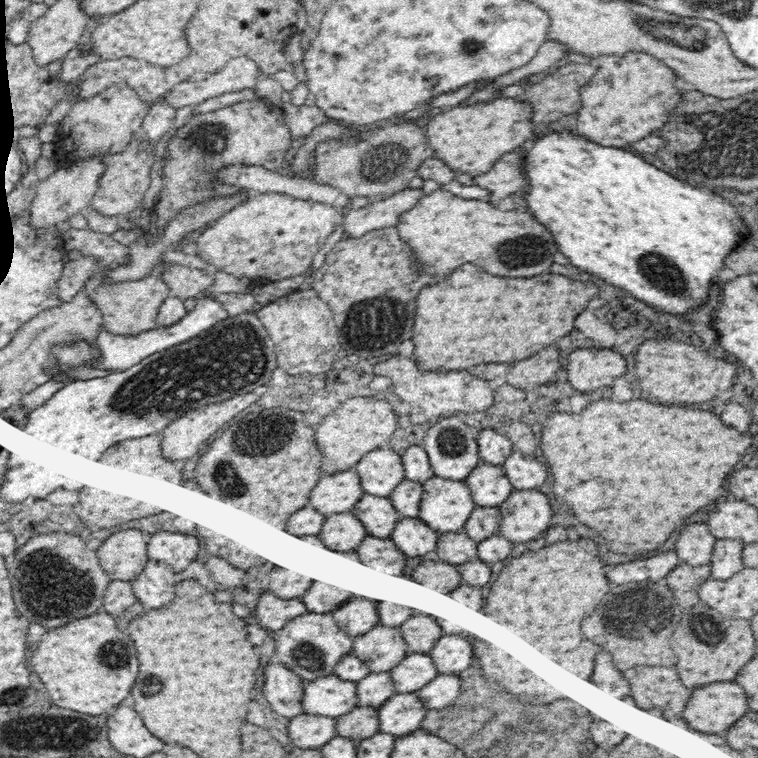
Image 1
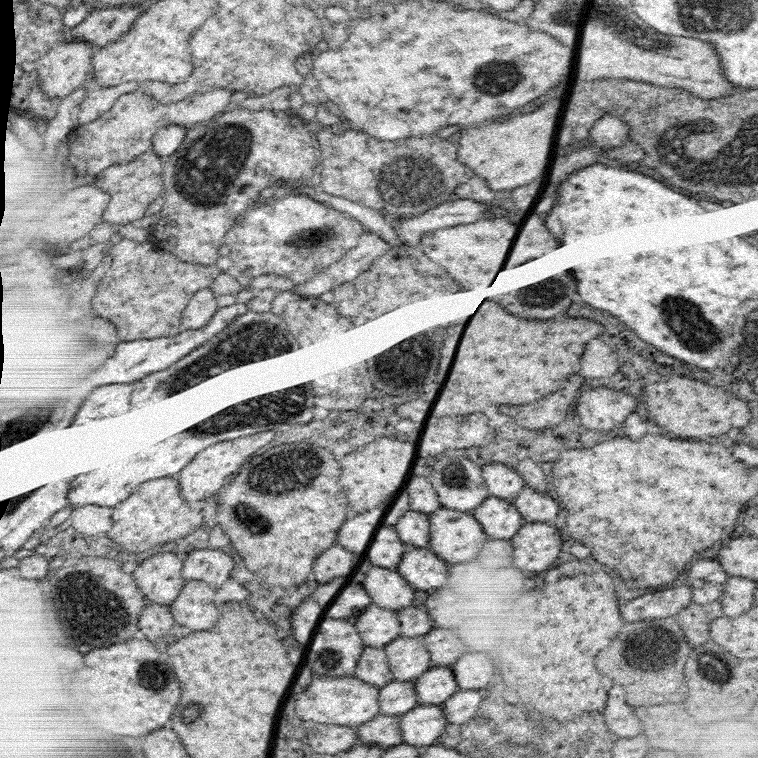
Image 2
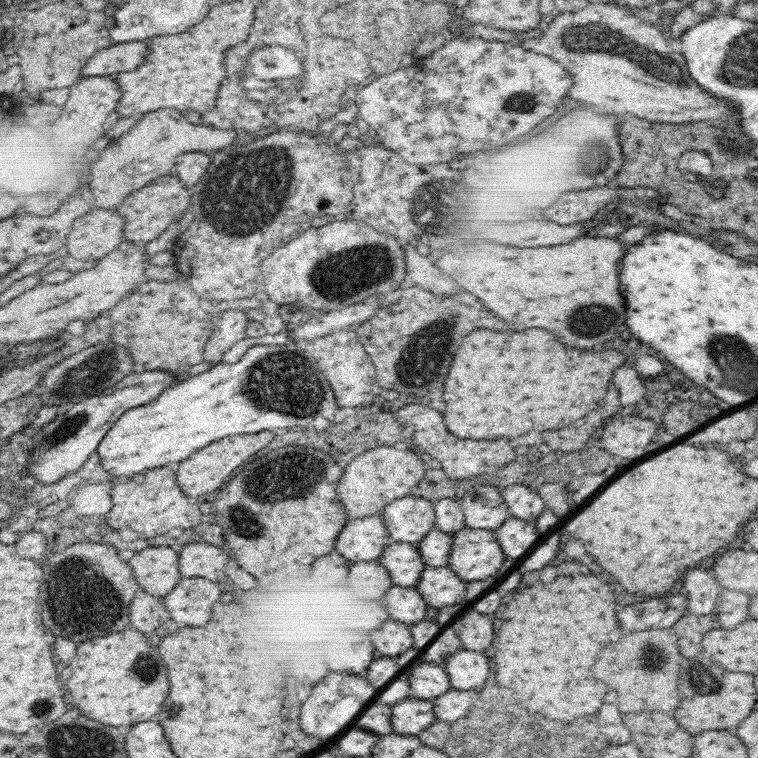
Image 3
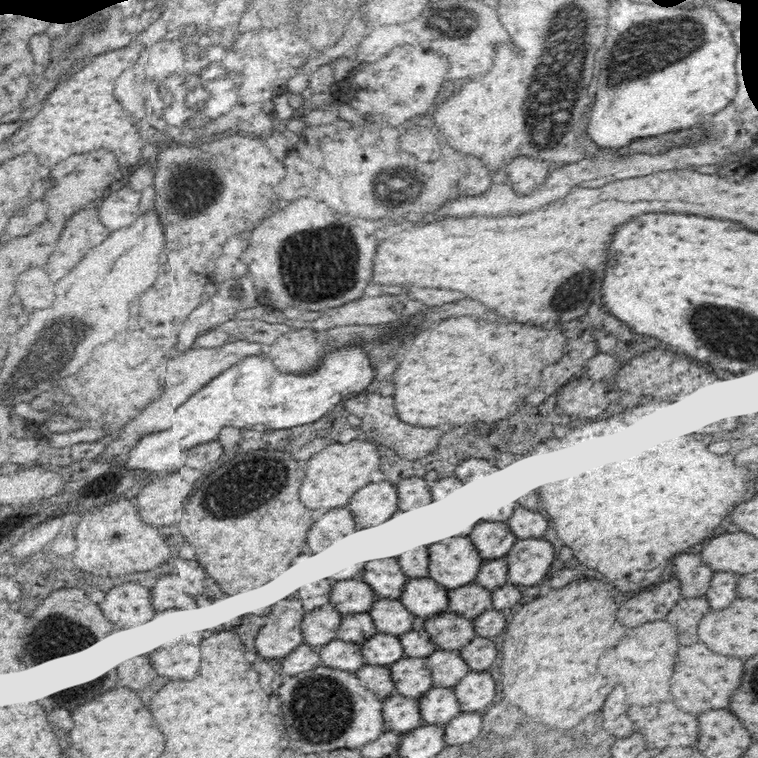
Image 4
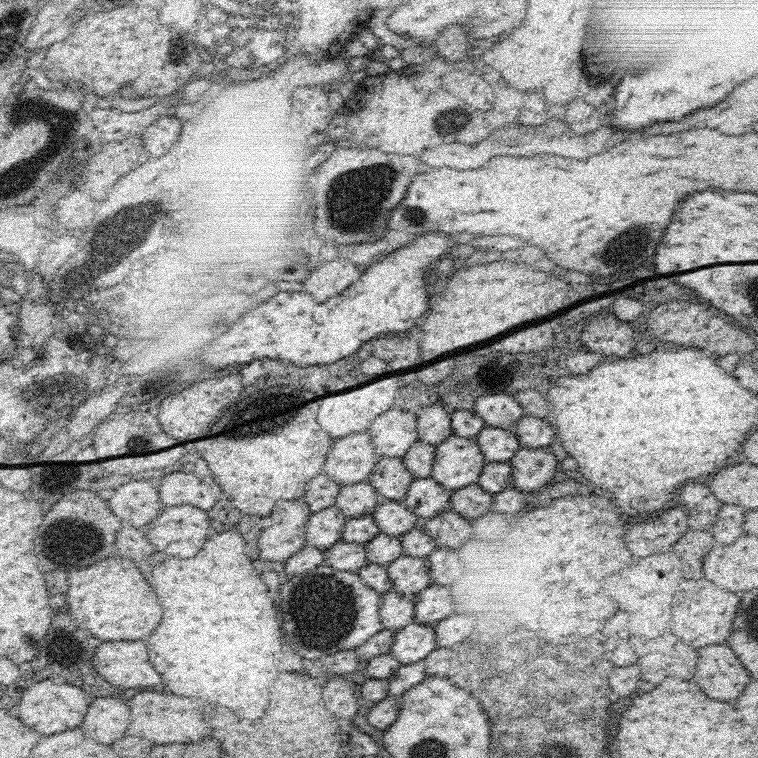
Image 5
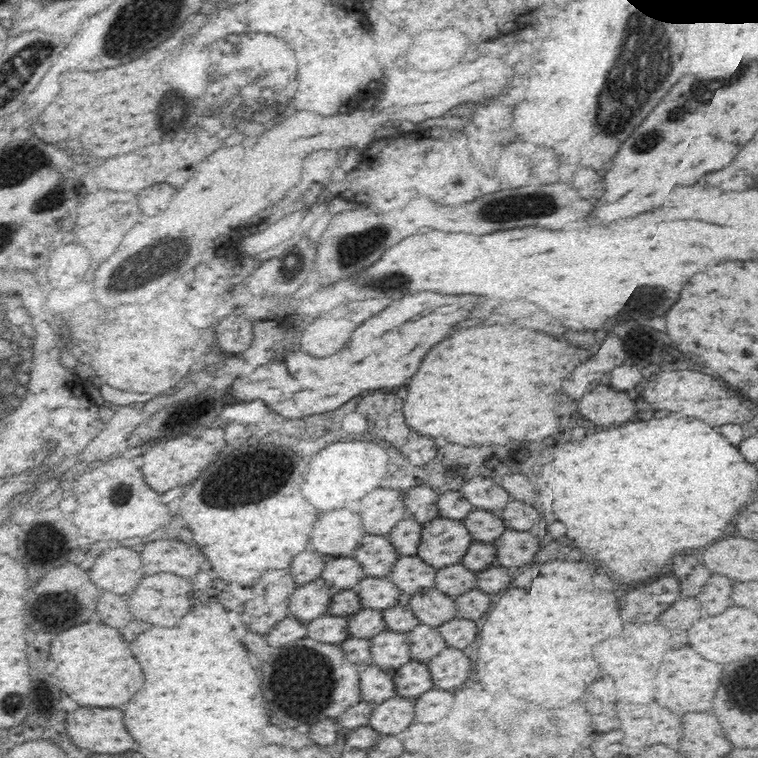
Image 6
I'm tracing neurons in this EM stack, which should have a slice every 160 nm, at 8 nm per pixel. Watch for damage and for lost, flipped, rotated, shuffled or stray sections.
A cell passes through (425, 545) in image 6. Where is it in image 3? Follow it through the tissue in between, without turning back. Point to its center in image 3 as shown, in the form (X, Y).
(476, 553)

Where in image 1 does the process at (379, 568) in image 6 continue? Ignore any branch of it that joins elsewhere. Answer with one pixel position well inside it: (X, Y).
(378, 516)

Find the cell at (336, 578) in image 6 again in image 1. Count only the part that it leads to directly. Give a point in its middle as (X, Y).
(342, 532)

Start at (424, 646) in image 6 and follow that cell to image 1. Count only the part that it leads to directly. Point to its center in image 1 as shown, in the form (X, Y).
(421, 632)

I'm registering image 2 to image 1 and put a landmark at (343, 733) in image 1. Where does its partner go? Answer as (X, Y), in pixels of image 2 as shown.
(369, 743)

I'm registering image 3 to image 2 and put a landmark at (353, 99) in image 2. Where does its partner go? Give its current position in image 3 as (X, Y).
(385, 124)

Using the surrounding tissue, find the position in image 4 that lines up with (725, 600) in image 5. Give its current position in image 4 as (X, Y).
(719, 665)

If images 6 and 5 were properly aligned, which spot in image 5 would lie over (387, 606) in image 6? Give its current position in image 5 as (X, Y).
(401, 530)

